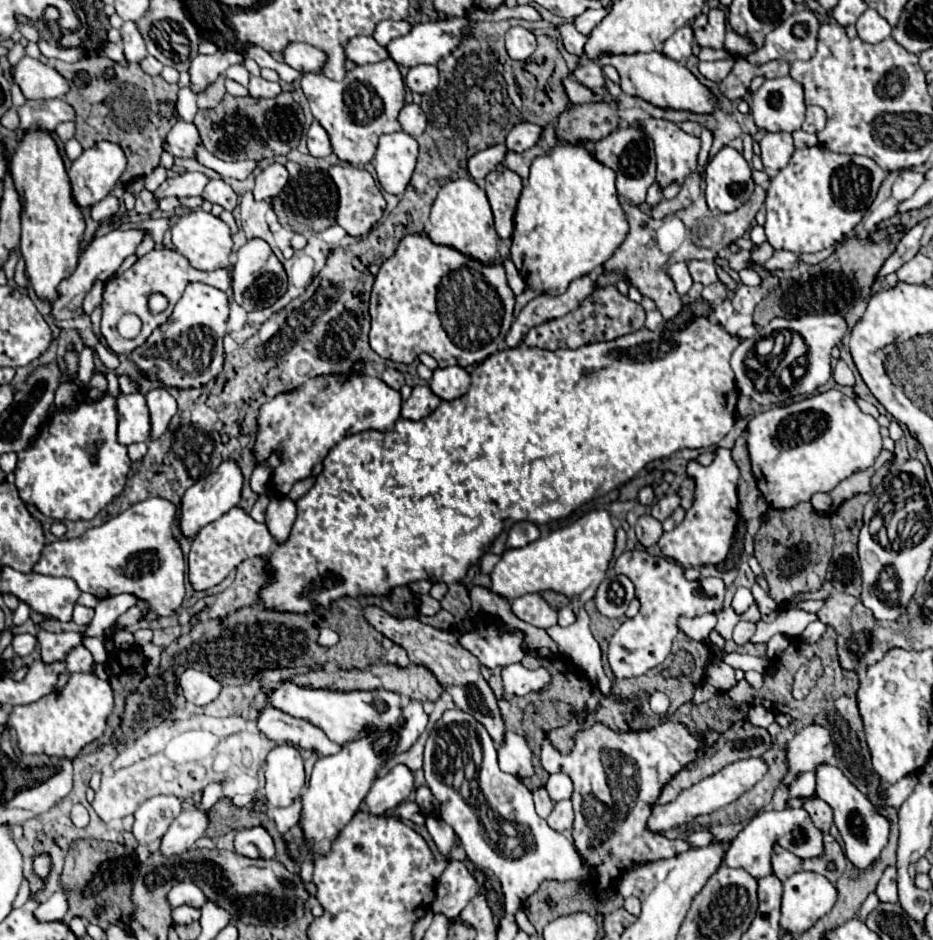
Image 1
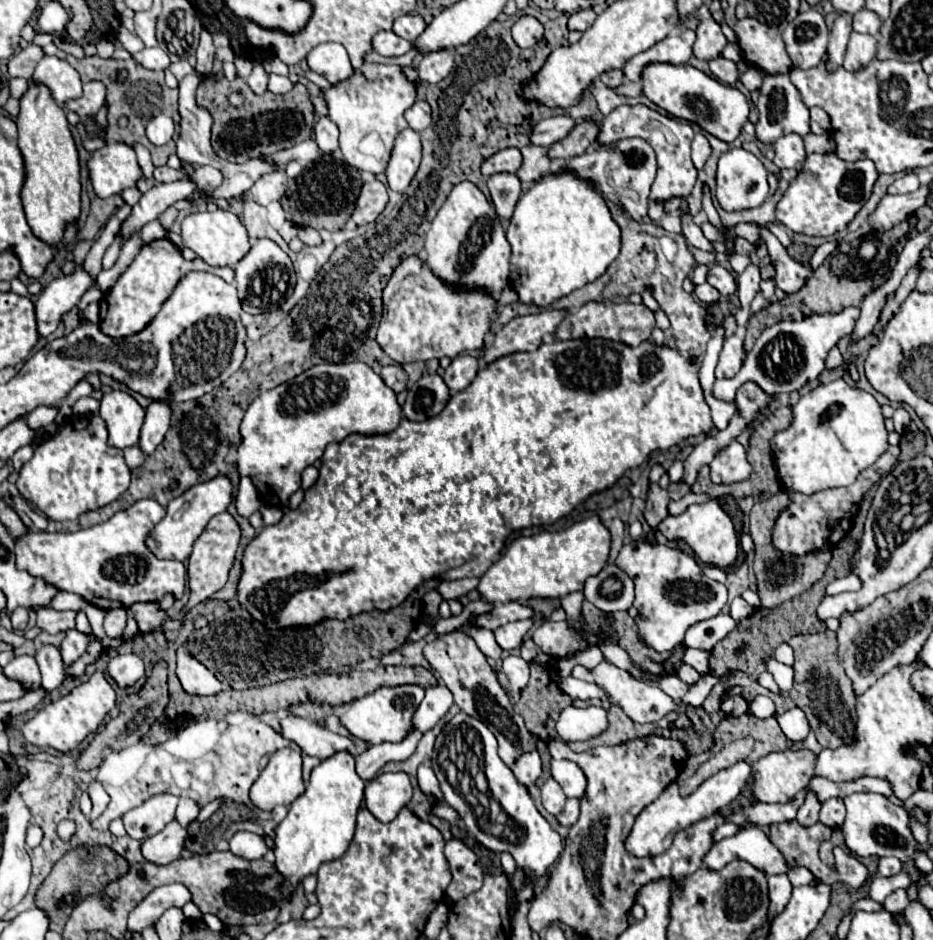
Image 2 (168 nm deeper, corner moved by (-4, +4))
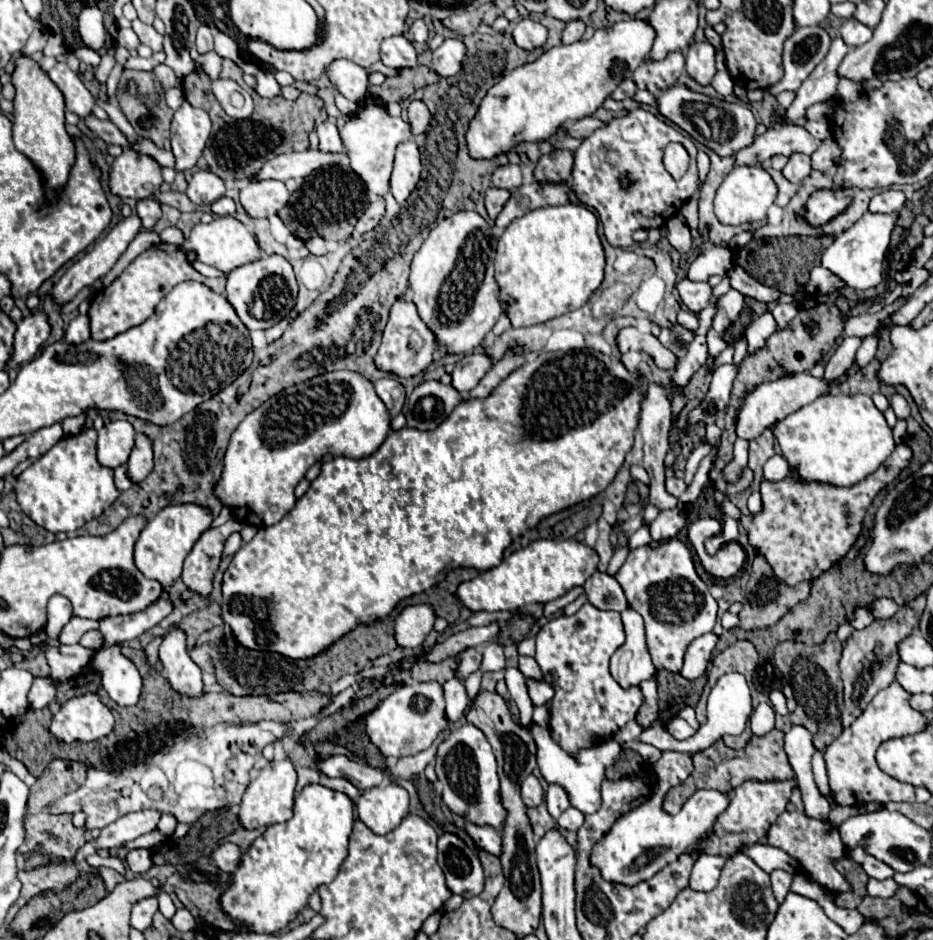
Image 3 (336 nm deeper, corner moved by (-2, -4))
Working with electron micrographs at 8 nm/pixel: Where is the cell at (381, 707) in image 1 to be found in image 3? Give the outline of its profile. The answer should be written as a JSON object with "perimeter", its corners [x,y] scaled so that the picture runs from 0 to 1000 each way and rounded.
{"perimeter":[[[467,724],[435,729],[414,741],[412,748],[405,750],[399,759],[394,759],[390,769],[397,788],[409,799],[409,803],[422,807],[446,803],[459,797],[469,780],[482,771],[480,763],[476,763],[476,733]]]}

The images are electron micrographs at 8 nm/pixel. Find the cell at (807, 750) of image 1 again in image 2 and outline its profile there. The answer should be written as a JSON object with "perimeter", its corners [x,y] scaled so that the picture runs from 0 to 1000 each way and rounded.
{"perimeter":[[[842,797],[838,801],[825,801],[810,812],[806,812],[808,848],[817,854],[842,854],[872,827],[875,803],[868,797]]]}

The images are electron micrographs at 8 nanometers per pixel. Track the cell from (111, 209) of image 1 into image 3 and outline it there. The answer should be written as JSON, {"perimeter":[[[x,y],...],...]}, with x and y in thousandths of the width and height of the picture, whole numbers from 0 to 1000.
{"perimeter":[[[152,212],[146,218],[146,229],[154,235],[154,241],[156,244],[163,244],[167,239],[167,235],[174,231],[171,216],[169,214],[163,214],[163,212]]]}

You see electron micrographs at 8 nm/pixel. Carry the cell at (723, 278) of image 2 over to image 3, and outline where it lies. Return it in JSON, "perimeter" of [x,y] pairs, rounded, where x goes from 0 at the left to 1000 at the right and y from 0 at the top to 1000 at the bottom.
{"perimeter":[[[782,307],[776,316],[770,318],[770,331],[767,331],[763,348],[770,354],[776,354],[791,339],[795,327],[797,327],[797,314],[787,310],[787,307]]]}

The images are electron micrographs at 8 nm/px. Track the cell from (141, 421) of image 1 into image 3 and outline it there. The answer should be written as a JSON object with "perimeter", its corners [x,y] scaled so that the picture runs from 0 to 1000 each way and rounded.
{"perimeter":[[[120,448],[105,459],[105,490],[124,499],[139,486],[144,473],[144,454],[137,448]]]}

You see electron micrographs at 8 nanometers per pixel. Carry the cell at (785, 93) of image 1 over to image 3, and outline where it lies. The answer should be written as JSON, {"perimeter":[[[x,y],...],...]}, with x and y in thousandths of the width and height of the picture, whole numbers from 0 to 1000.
{"perimeter":[[[847,129],[832,131],[819,144],[810,146],[810,150],[804,156],[791,161],[787,165],[787,176],[815,176],[830,165],[870,165],[877,159],[877,154],[879,150],[872,148],[862,135],[851,135]]]}

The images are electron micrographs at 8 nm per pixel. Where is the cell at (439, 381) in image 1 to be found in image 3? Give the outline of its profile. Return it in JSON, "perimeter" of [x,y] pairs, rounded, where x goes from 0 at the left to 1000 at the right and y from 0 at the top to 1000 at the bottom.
{"perimeter":[[[521,376],[497,378],[484,395],[484,410],[493,418],[502,418],[512,410],[519,397],[523,397],[523,393],[527,393],[527,380],[523,380]]]}

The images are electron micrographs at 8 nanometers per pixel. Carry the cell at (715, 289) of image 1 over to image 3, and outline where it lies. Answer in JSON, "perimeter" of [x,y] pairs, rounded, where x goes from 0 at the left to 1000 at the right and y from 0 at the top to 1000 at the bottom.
{"perimeter":[[[737,295],[725,301],[725,307],[729,312],[731,322],[742,331],[742,333],[750,333],[763,316],[763,307],[759,301],[752,299],[740,299]]]}

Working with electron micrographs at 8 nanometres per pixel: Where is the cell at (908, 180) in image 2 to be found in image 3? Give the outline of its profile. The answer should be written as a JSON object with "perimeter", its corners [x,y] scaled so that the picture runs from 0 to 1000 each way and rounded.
{"perimeter":[[[950,201],[932,212],[930,224],[932,227],[958,227],[958,224],[965,224],[969,220],[969,216],[971,216],[971,210],[967,203]]]}

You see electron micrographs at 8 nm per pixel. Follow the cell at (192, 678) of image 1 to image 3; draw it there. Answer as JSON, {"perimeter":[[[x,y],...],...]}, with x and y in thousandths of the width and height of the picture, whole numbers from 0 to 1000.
{"perimeter":[[[182,665],[169,690],[171,705],[176,710],[178,722],[182,729],[202,741],[210,741],[219,737],[217,716],[212,707],[204,701],[199,690],[199,673],[191,665]]]}

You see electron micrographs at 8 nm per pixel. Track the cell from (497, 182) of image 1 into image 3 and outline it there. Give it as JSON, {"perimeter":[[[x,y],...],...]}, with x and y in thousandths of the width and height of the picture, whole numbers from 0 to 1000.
{"perimeter":[[[534,199],[523,201],[519,216],[521,216],[521,224],[523,224],[525,233],[534,231],[534,227],[540,222],[544,210],[547,210],[547,203],[542,203],[542,201],[534,201]]]}

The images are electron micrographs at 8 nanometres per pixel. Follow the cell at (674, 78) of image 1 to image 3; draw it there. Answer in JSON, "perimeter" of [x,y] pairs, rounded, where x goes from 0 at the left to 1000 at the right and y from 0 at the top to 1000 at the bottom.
{"perimeter":[[[722,90],[705,103],[705,118],[718,127],[722,133],[733,137],[742,148],[757,154],[759,159],[767,161],[772,167],[782,167],[789,161],[806,154],[810,146],[810,127],[802,114],[791,110],[778,110],[770,105],[761,105],[757,101],[744,99],[735,93]]]}

